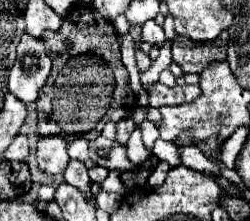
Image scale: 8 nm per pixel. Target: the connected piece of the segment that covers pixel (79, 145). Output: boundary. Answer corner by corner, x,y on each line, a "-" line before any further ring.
83,137
71,141
67,145
67,151
69,151
69,157
71,159
77,159
77,161
87,161
89,159
87,157
87,139
83,139

